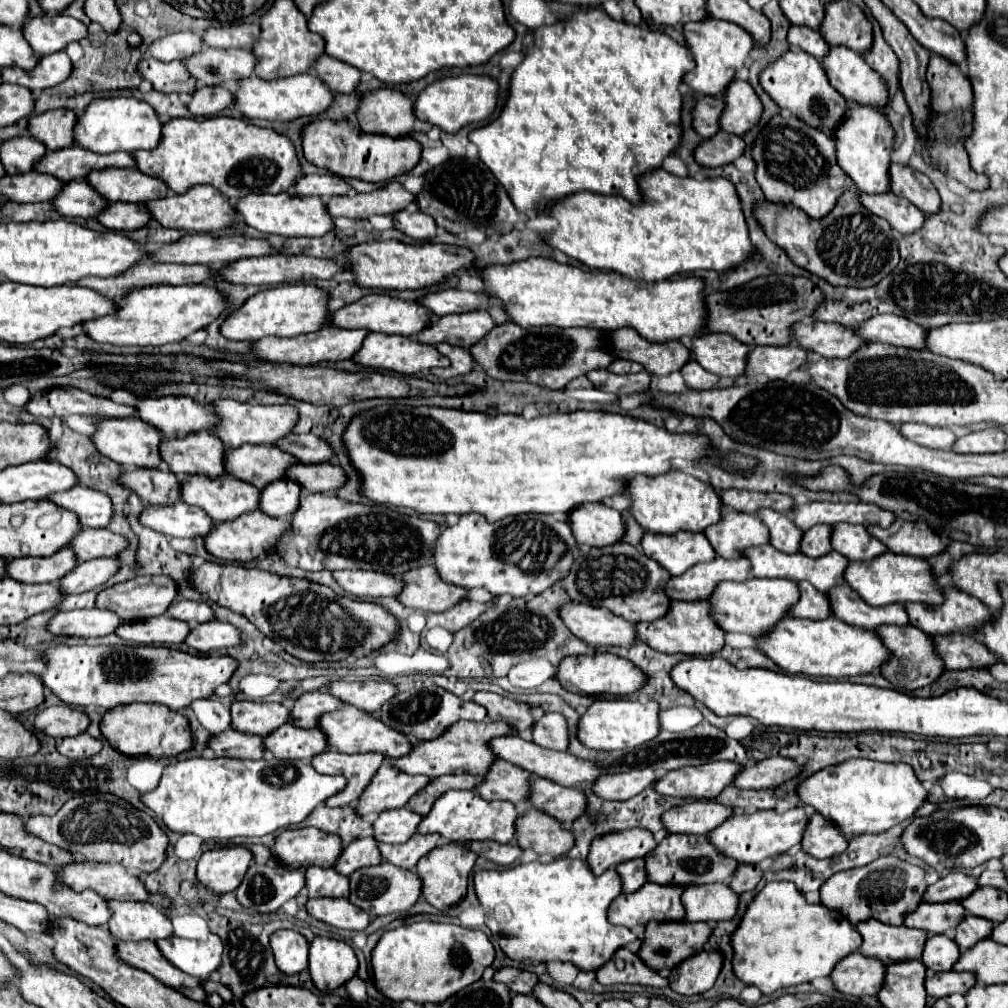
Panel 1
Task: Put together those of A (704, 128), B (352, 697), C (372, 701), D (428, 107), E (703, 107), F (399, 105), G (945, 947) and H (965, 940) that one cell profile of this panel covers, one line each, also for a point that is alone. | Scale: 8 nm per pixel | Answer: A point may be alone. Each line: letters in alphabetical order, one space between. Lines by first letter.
A E
B C
D
F
G
H

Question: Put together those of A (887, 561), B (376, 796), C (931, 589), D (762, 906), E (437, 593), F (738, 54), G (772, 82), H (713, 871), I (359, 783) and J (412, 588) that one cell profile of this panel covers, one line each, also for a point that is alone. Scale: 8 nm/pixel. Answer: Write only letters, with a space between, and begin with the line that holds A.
A C
B
D
E J
F
G
H
I

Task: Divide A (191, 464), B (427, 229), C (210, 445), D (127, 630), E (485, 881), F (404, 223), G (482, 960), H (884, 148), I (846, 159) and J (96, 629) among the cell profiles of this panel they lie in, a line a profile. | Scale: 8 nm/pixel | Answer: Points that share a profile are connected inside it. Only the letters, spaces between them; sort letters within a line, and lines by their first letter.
A C
B F
D
E
G
H I
J

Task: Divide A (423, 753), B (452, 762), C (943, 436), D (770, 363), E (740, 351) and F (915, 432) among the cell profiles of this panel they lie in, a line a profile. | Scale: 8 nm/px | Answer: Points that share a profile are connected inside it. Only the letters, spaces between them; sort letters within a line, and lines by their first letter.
A B
C F
D
E

